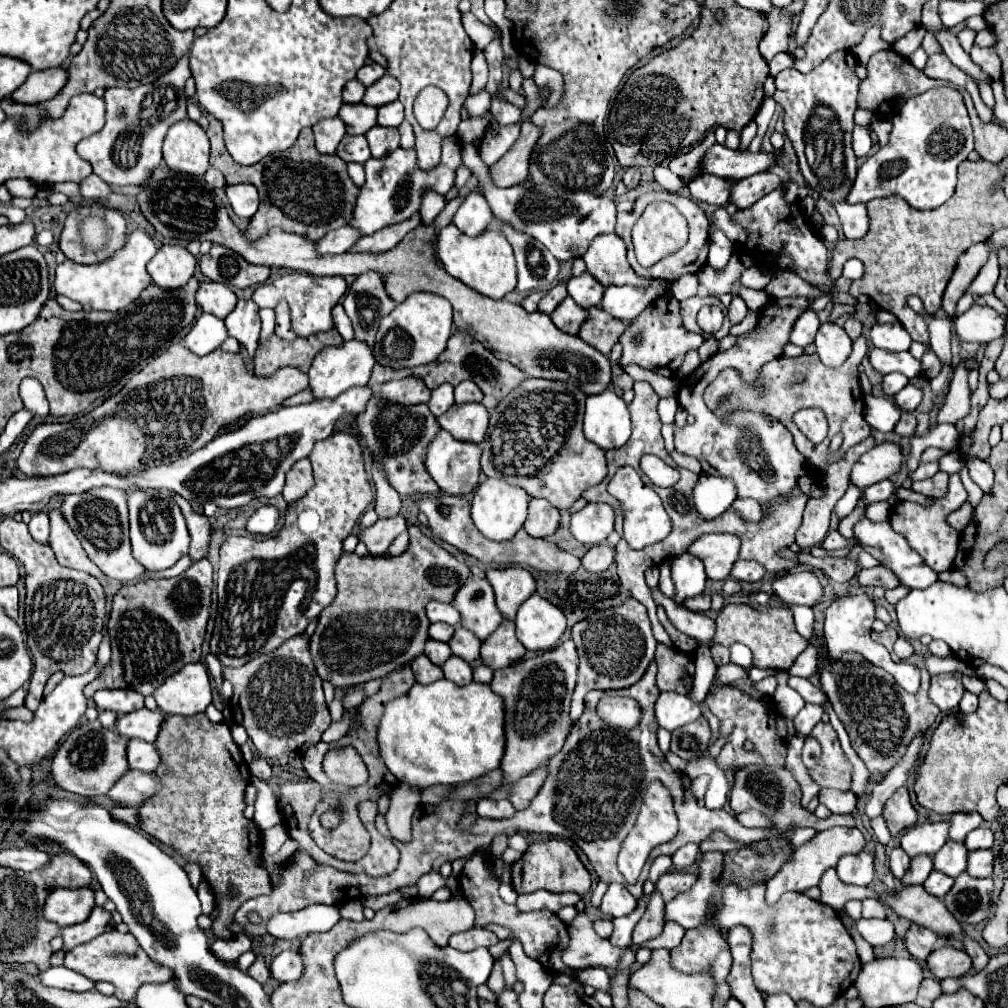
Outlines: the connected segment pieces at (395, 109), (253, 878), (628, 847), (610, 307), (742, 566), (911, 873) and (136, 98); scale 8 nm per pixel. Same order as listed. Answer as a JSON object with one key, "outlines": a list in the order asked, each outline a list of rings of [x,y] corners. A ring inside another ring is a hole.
{"outlines":[[[[394,100],[378,108],[378,124],[380,126],[400,126],[404,120],[404,106]]],[[[196,714],[190,718],[166,716],[154,746],[160,754],[160,766],[156,768],[156,776],[162,780],[162,788],[138,808],[138,828],[154,836],[162,844],[174,848],[184,860],[194,862],[202,868],[204,880],[210,884],[216,896],[218,916],[212,924],[212,934],[220,940],[230,940],[230,924],[234,922],[234,914],[240,904],[256,896],[270,895],[274,888],[268,870],[262,866],[262,830],[256,826],[254,820],[244,816],[244,792],[250,782],[248,764],[244,762],[240,748],[232,740],[230,728],[222,722],[210,722],[206,714]],[[232,888],[236,888],[238,894],[232,896]]],[[[654,780],[646,788],[644,802],[640,806],[640,814],[638,814],[636,826],[626,836],[626,840],[622,844],[622,850],[618,854],[618,870],[624,874],[624,878],[626,878],[628,884],[636,884],[636,880],[638,880],[638,876],[642,872],[642,866],[644,866],[648,854],[650,854],[650,850],[654,846],[660,846],[660,844],[672,840],[676,836],[676,832],[678,832],[678,816],[674,812],[672,794],[670,794],[670,790],[660,780]]],[[[652,284],[646,290],[634,286],[610,286],[604,290],[602,310],[616,320],[632,320],[648,306],[648,300],[652,300],[652,296],[658,292],[658,284]]],[[[736,560],[734,568],[730,572],[732,578],[746,580],[746,582],[758,582],[758,580],[764,578],[764,574],[766,574],[766,570],[752,560]]],[[[918,856],[912,860],[906,876],[902,878],[902,886],[922,886],[924,880],[932,872],[932,858],[930,856]]],[[[188,56],[172,68],[172,72],[164,74],[154,84],[146,84],[134,90],[128,88],[108,88],[104,94],[106,102],[106,124],[100,132],[84,138],[76,152],[88,160],[94,168],[94,174],[112,186],[128,186],[128,184],[144,184],[152,172],[162,162],[162,140],[168,128],[186,118],[188,98],[184,94],[184,82],[190,78]],[[128,152],[136,154],[136,164],[128,166]]]]}

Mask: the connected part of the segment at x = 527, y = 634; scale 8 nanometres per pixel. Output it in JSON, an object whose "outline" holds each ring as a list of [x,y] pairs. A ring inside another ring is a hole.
{"outline":[[[534,594],[516,614],[516,636],[526,650],[554,648],[566,630],[566,616],[560,608]]]}

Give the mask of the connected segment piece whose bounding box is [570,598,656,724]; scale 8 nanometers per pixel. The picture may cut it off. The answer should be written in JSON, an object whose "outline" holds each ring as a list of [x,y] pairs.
{"outline":[[[628,598],[622,606],[596,612],[590,618],[574,624],[572,640],[580,656],[578,684],[576,684],[576,690],[572,696],[572,708],[570,708],[572,724],[576,724],[576,720],[582,714],[582,702],[586,692],[594,688],[598,690],[628,688],[632,682],[640,680],[640,676],[646,672],[648,664],[654,660],[654,650],[656,650],[656,638],[652,634],[646,608],[644,604],[632,598]]]}

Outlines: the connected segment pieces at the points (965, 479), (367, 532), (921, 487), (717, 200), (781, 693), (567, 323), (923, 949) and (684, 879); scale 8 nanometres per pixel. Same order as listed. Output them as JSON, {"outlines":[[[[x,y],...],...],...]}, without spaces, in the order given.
{"outlines":[[[[964,466],[960,472],[960,478],[962,478],[962,484],[964,484],[964,488],[968,490],[968,500],[972,502],[972,506],[976,506],[978,502],[980,502],[980,498],[982,498],[982,490],[980,490],[980,486],[976,486],[972,480],[970,480],[970,476],[968,476],[968,468]]],[[[398,514],[394,518],[378,520],[376,524],[364,528],[360,540],[366,544],[366,548],[370,550],[372,556],[382,556],[386,552],[386,548],[390,546],[390,542],[406,528],[408,528],[406,518],[402,514]]],[[[938,472],[930,480],[914,482],[912,484],[912,490],[914,492],[922,492],[928,498],[940,498],[940,496],[944,496],[946,486],[948,486],[948,474],[946,472]]],[[[700,174],[688,184],[688,190],[692,200],[696,202],[704,202],[710,206],[724,206],[728,204],[728,198],[730,198],[730,186],[732,186],[732,180]]],[[[776,672],[774,678],[778,680],[778,688],[774,692],[774,702],[776,702],[776,710],[784,716],[796,716],[800,712],[800,708],[806,704],[802,700],[802,696],[788,686],[788,678],[790,674],[788,672]]],[[[570,296],[558,304],[558,308],[550,314],[552,322],[568,334],[578,334],[580,324],[584,322],[584,316],[588,316],[588,312],[584,308],[580,308]]],[[[912,924],[904,936],[904,946],[916,960],[926,960],[928,954],[938,946],[938,936],[928,928]]],[[[666,872],[666,874],[662,874],[658,878],[656,888],[660,890],[664,902],[668,902],[668,900],[672,900],[678,894],[688,892],[694,886],[696,880],[698,880],[696,874],[688,874],[688,872]]]]}

